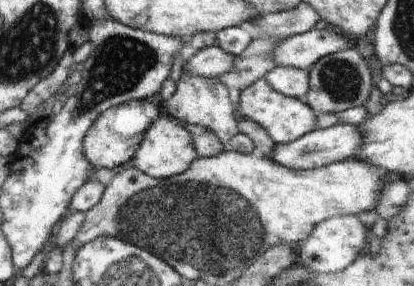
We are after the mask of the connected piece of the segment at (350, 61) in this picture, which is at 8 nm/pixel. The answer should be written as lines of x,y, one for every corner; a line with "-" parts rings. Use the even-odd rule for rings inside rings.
356,48
326,55
309,68
309,91
304,102
317,114
334,113
364,105
372,90
372,72

